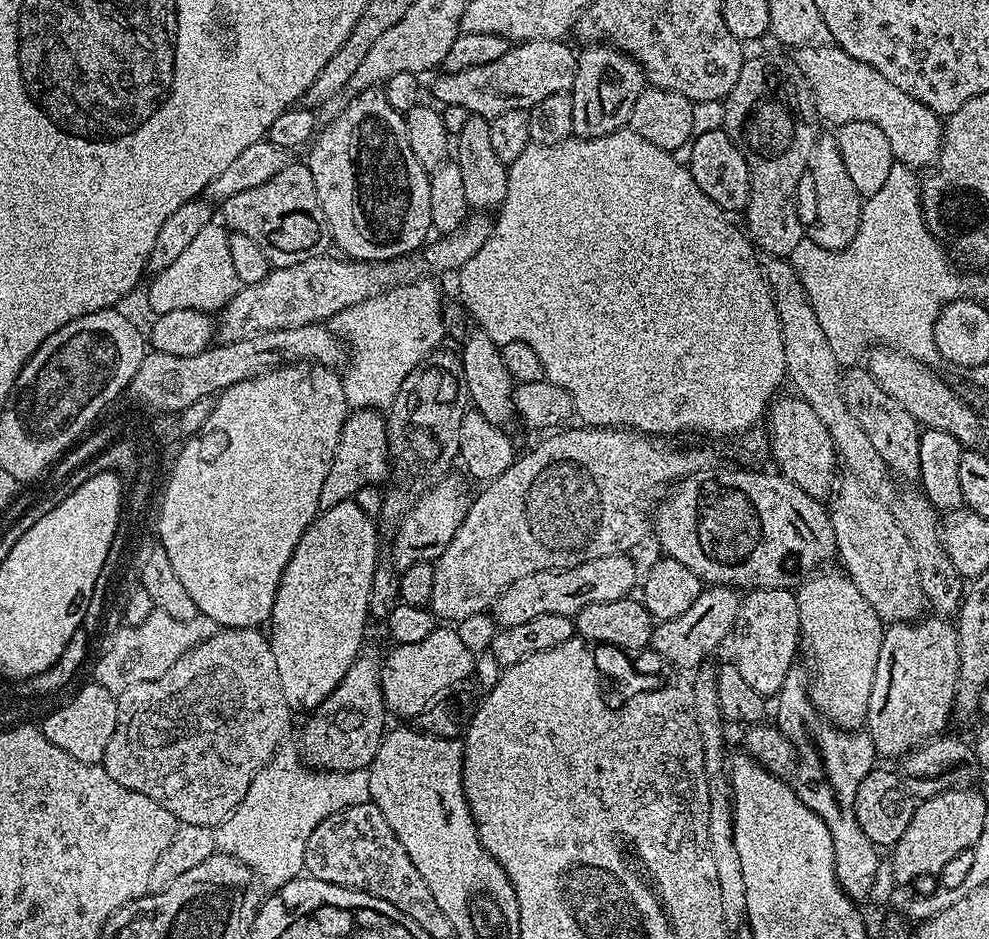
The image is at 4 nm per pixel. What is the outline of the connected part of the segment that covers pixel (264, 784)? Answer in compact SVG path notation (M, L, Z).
M288 747L278 749L267 766L254 774L246 798L242 798L234 811L214 829L217 852L241 860L272 890L304 872L306 842L318 822L338 810L366 804L372 799L367 768L349 772L310 770L301 753L295 747Z

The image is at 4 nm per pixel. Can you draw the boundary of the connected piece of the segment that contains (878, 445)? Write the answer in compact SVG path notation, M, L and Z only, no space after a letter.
M863 367L852 368L849 372L847 369L842 376L842 387L850 414L854 414L854 418L858 418L858 426L866 430L870 443L874 445L874 450L878 450L889 473L904 480L919 481L918 442L921 425L909 412L902 410L902 406L898 406L898 402L894 402L894 398L890 398L890 394L886 394L886 390L882 390L882 386L878 386L878 382L874 382L872 375Z

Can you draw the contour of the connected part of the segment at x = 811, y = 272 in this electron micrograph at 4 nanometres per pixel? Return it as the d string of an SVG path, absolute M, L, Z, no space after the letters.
M892 163L886 183L861 203L858 234L842 251L826 250L810 238L794 246L790 257L794 274L798 274L798 282L802 282L802 290L806 290L810 306L814 306L814 314L818 314L822 334L826 334L834 349L852 348L862 343L865 336L868 340L876 340L872 342L897 348L926 365L941 363L940 352L934 342L936 319L944 305L961 299L967 293L964 291L968 288L968 280L948 265L949 253L945 245L926 226L924 212L920 208L920 184L916 176L917 173L906 165Z

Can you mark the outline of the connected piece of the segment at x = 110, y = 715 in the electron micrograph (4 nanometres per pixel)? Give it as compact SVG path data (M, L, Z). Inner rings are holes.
M89 682L76 692L76 697L69 704L56 708L42 723L44 737L58 750L66 750L70 758L78 758L78 762L100 764L106 754L106 746L110 746L110 738L116 725L117 697L101 684Z

